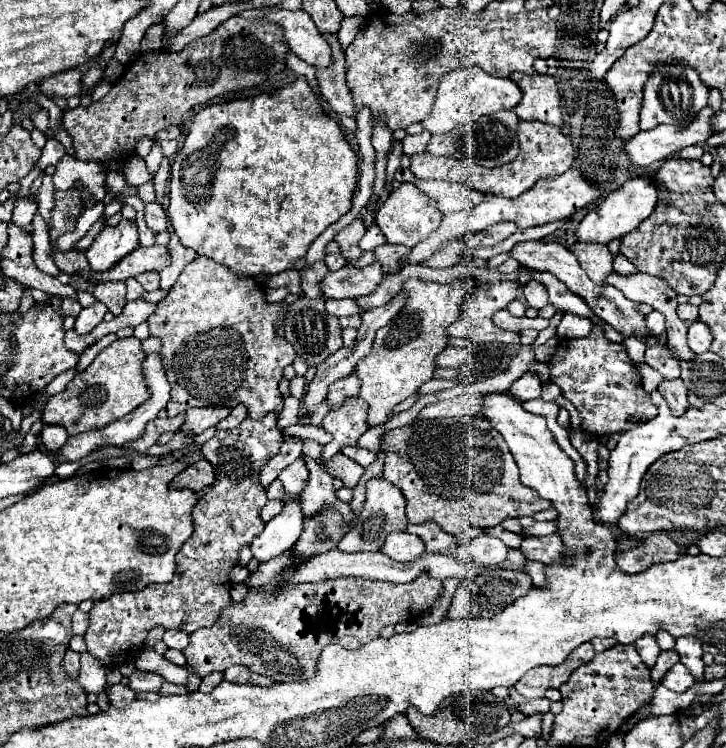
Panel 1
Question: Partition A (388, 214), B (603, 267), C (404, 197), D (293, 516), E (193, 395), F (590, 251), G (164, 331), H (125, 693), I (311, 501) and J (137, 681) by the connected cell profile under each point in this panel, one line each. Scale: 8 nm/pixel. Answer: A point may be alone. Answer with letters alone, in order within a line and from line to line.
A C
B F
D
E G
H
I
J

